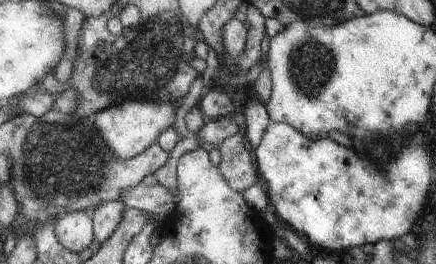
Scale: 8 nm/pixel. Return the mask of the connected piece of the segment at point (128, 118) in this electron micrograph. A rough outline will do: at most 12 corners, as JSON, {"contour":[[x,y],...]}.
{"contour":[[125,101],[96,114],[118,159],[174,125],[175,101]]}

